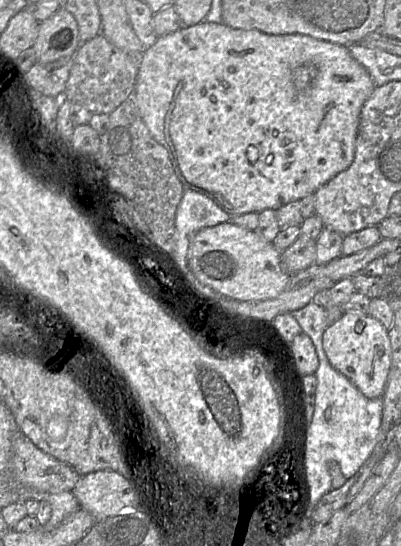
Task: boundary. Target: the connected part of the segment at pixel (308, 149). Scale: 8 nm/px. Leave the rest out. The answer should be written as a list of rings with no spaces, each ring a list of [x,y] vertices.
[[[206,20],[157,37],[139,56],[139,68],[132,97],[140,116],[153,139],[162,145],[184,190],[192,190],[212,199],[230,215],[259,213],[301,200],[315,193],[321,186],[346,170],[353,162],[360,112],[365,101],[375,90],[368,71],[350,54],[348,46],[315,39],[302,34],[270,35],[258,30],[233,29],[223,23]]]

